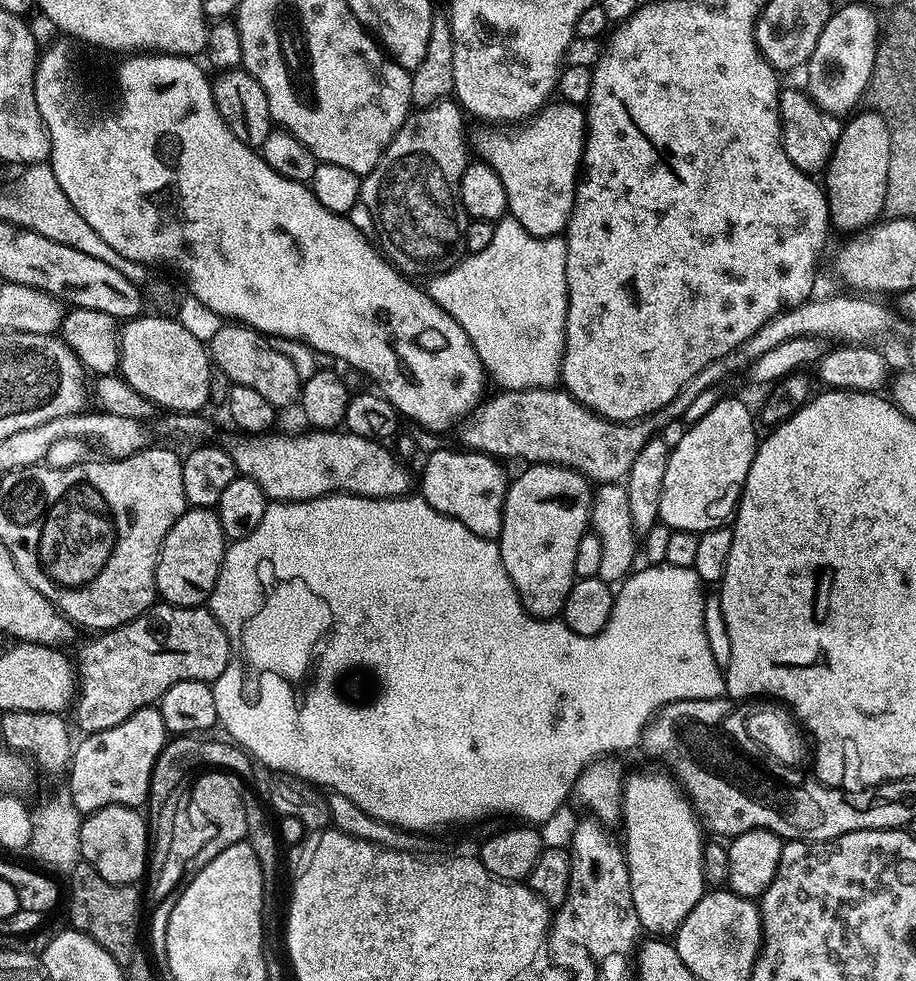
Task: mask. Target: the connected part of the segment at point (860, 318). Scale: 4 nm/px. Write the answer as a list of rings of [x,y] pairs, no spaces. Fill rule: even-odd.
[[[860,294],[844,295],[848,296],[828,296],[825,300],[809,298],[803,304],[796,305],[795,308],[783,309],[774,318],[770,318],[770,322],[766,322],[761,328],[754,330],[754,334],[750,338],[746,338],[746,342],[742,342],[734,350],[730,350],[730,354],[710,362],[710,366],[706,366],[706,370],[698,370],[698,374],[694,374],[694,378],[690,378],[682,386],[682,389],[670,403],[667,403],[656,413],[643,417],[638,421],[605,420],[595,411],[577,402],[562,388],[523,388],[521,391],[505,389],[494,393],[496,395],[492,397],[489,395],[486,399],[483,399],[461,421],[459,425],[459,428],[461,427],[460,438],[463,442],[461,445],[469,451],[480,451],[484,455],[500,460],[510,458],[512,460],[524,460],[523,462],[528,464],[560,464],[583,473],[588,479],[598,484],[619,483],[627,477],[630,466],[634,464],[634,460],[638,456],[638,451],[642,450],[642,446],[652,439],[660,430],[660,427],[682,417],[703,396],[707,388],[722,383],[727,376],[732,376],[735,372],[742,371],[743,373],[749,365],[752,365],[762,354],[769,353],[774,346],[779,346],[782,342],[788,342],[799,336],[821,336],[831,342],[843,342],[845,345],[854,346],[857,340],[876,336],[877,333],[884,332],[884,329],[889,328],[889,325],[893,323],[893,320],[887,314],[889,307],[887,303],[879,304],[876,301],[879,299],[865,298]]]

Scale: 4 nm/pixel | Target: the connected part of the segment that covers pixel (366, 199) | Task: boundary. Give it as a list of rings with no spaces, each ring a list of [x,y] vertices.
[[[452,98],[417,107],[408,113],[406,122],[394,134],[376,169],[363,177],[360,203],[370,210],[375,235],[380,235],[379,247],[383,255],[401,273],[417,272],[427,277],[459,264],[465,255],[464,232],[469,226],[470,217],[462,206],[458,191],[462,174],[470,163],[468,140],[464,137],[464,120],[464,109]]]

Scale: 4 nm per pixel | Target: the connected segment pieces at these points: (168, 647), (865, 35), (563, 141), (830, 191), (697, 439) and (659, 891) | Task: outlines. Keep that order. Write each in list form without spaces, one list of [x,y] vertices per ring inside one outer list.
[[[157,602],[144,615],[93,636],[74,664],[78,673],[76,724],[84,734],[110,730],[130,714],[155,705],[174,682],[216,681],[232,656],[222,626],[204,606],[175,608]]]
[[[848,4],[829,15],[818,38],[818,46],[814,46],[814,54],[806,65],[806,91],[816,105],[833,114],[851,113],[856,108],[854,106],[859,102],[860,95],[864,91],[867,93],[872,83],[876,46],[881,32],[875,14],[864,4]]]
[[[549,102],[534,116],[521,130],[521,132],[512,133],[512,130],[492,130],[489,136],[484,136],[480,140],[480,152],[483,163],[489,164],[502,178],[502,186],[506,186],[506,202],[508,203],[507,215],[516,220],[530,234],[535,236],[558,236],[568,227],[568,219],[572,213],[572,207],[576,201],[576,186],[582,176],[582,165],[584,163],[584,139],[588,134],[588,117],[585,109],[578,104],[565,104],[563,102]]]
[[[879,111],[857,114],[841,127],[836,148],[832,151],[832,158],[826,169],[828,218],[835,227],[837,224],[844,234],[869,227],[884,211],[881,193],[884,192],[884,151],[890,143],[888,123]]]
[[[720,400],[693,428],[688,428],[680,436],[677,444],[671,445],[668,453],[668,465],[666,466],[666,478],[662,478],[662,502],[660,503],[659,523],[665,524],[668,530],[686,530],[687,532],[701,533],[709,532],[711,528],[725,527],[733,519],[736,511],[736,505],[740,502],[740,495],[744,489],[746,482],[746,474],[750,474],[750,466],[754,462],[754,454],[756,453],[756,445],[758,443],[758,435],[756,436],[757,421],[754,419],[754,412],[747,408],[740,400]]]
[[[644,768],[641,772],[629,771],[624,777],[622,809],[622,825],[624,824],[622,847],[628,862],[634,910],[638,910],[641,929],[656,938],[668,938],[675,934],[690,914],[690,910],[694,910],[694,906],[698,906],[700,899],[706,895],[704,881],[706,838],[700,833],[702,820],[680,780],[675,775],[665,772],[655,772],[652,768]]]

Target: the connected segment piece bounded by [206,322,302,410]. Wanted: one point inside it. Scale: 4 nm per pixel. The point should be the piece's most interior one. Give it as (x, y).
(246, 356)

